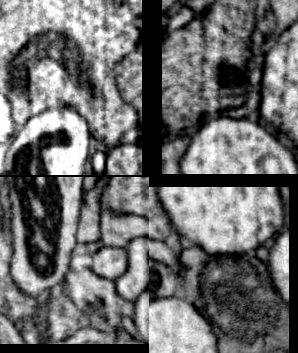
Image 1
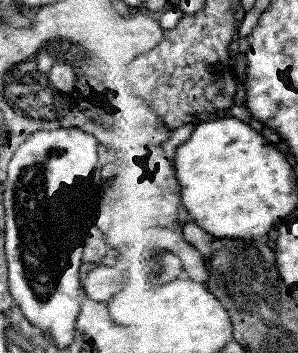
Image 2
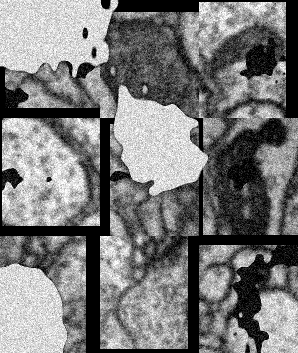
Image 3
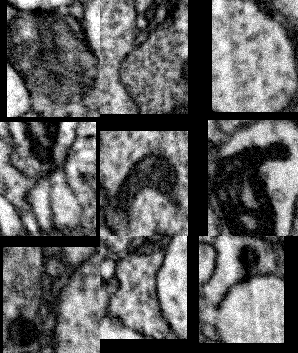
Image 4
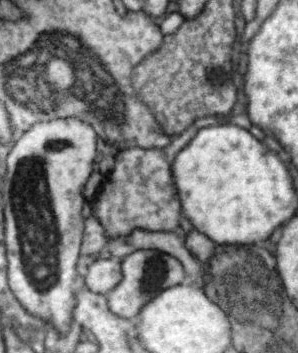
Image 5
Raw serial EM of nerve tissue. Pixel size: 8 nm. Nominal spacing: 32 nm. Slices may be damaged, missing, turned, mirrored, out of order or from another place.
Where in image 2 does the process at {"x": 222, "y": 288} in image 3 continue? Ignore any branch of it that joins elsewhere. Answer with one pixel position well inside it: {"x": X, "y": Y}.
{"x": 102, "y": 284}

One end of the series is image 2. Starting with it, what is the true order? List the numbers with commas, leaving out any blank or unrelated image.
2, 5, 1, 4, 3

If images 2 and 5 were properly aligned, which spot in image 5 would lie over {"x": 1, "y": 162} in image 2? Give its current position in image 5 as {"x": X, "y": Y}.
{"x": 0, "y": 156}

